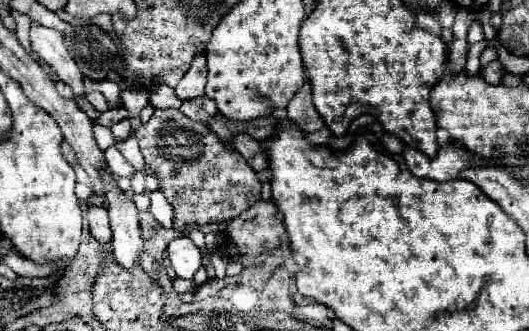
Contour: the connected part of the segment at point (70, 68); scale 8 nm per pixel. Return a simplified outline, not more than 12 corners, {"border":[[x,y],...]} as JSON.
{"border":[[31,22],[31,50],[83,94],[83,74],[65,34]]}

